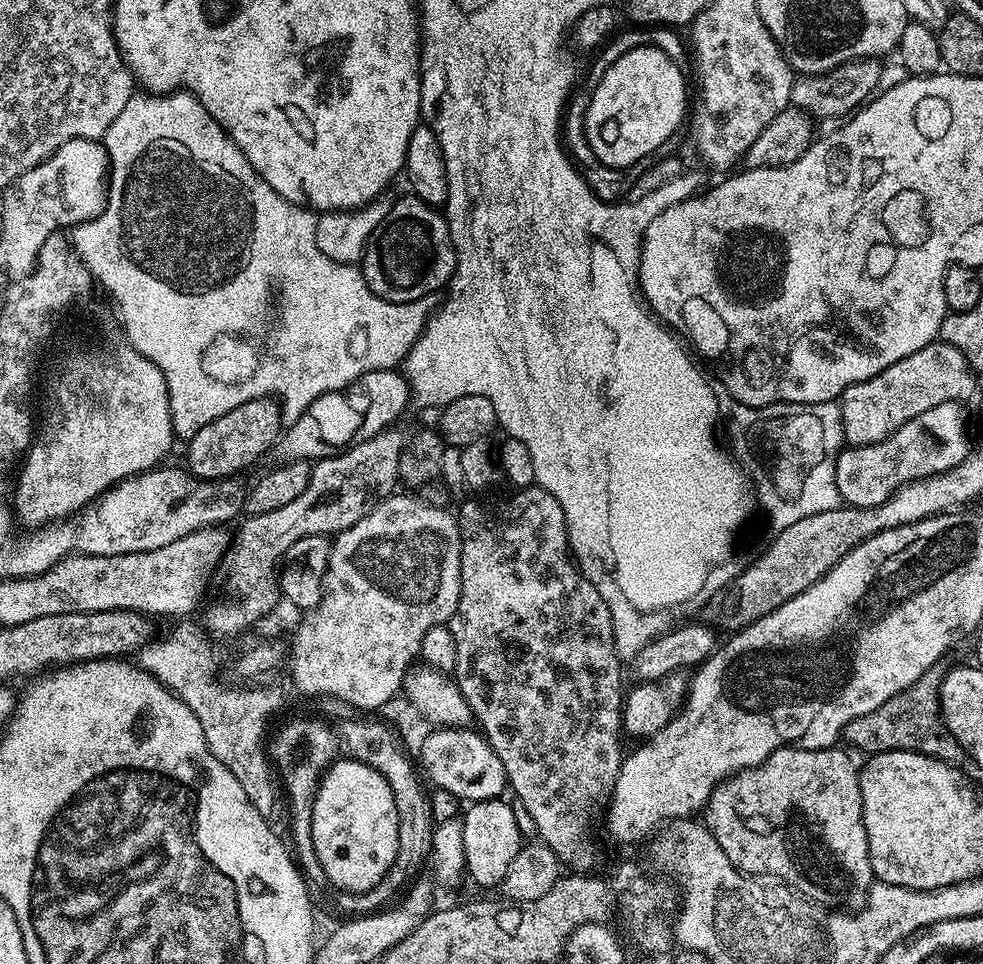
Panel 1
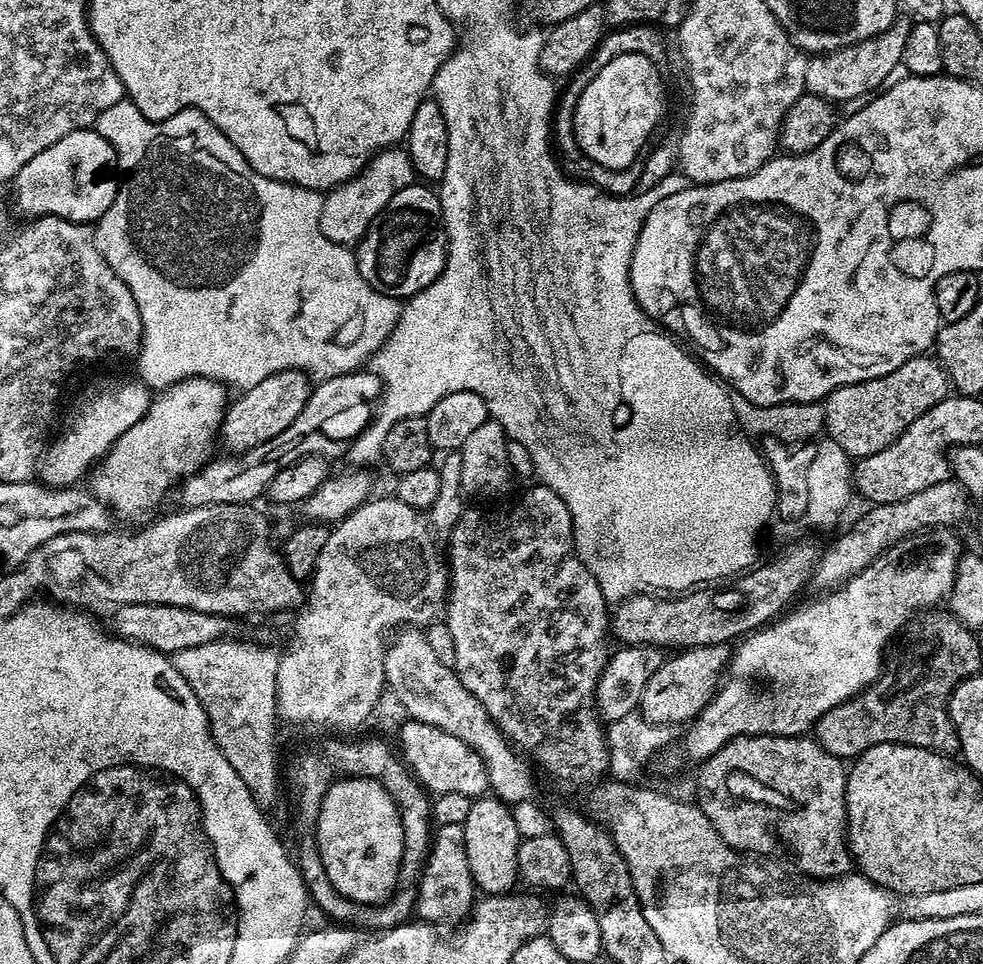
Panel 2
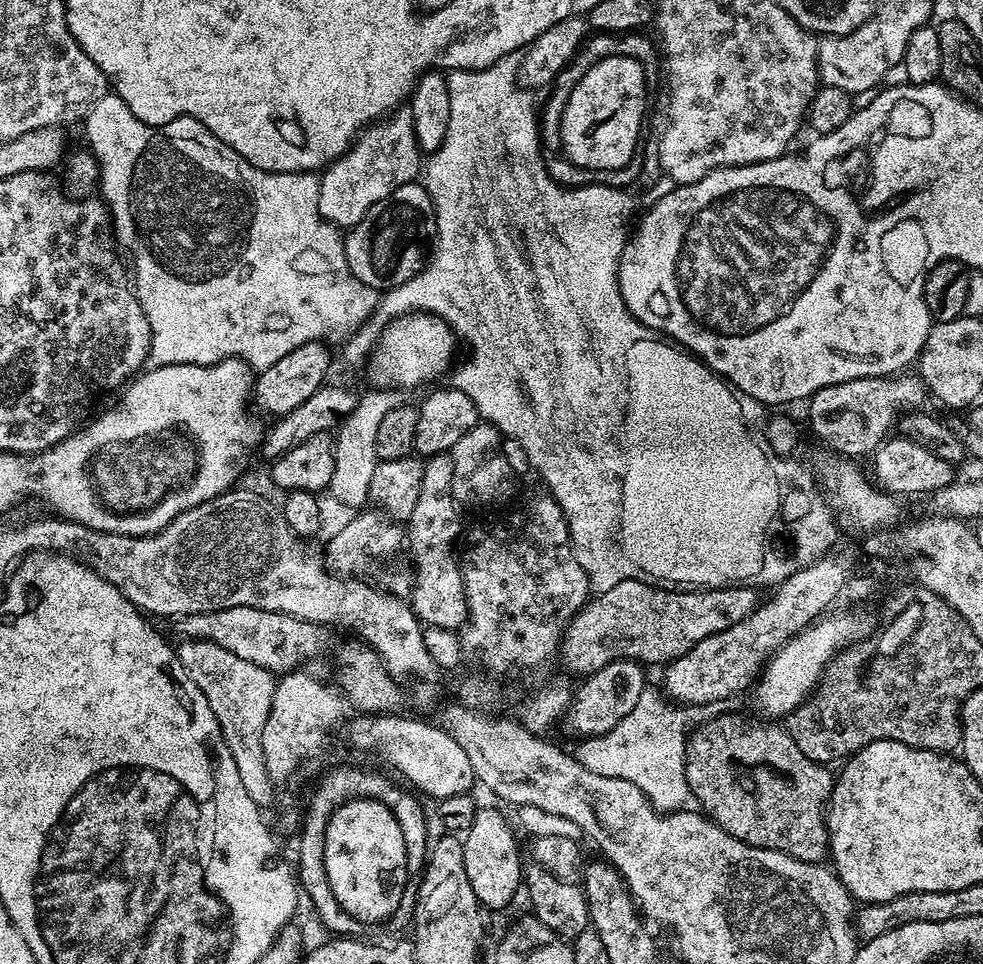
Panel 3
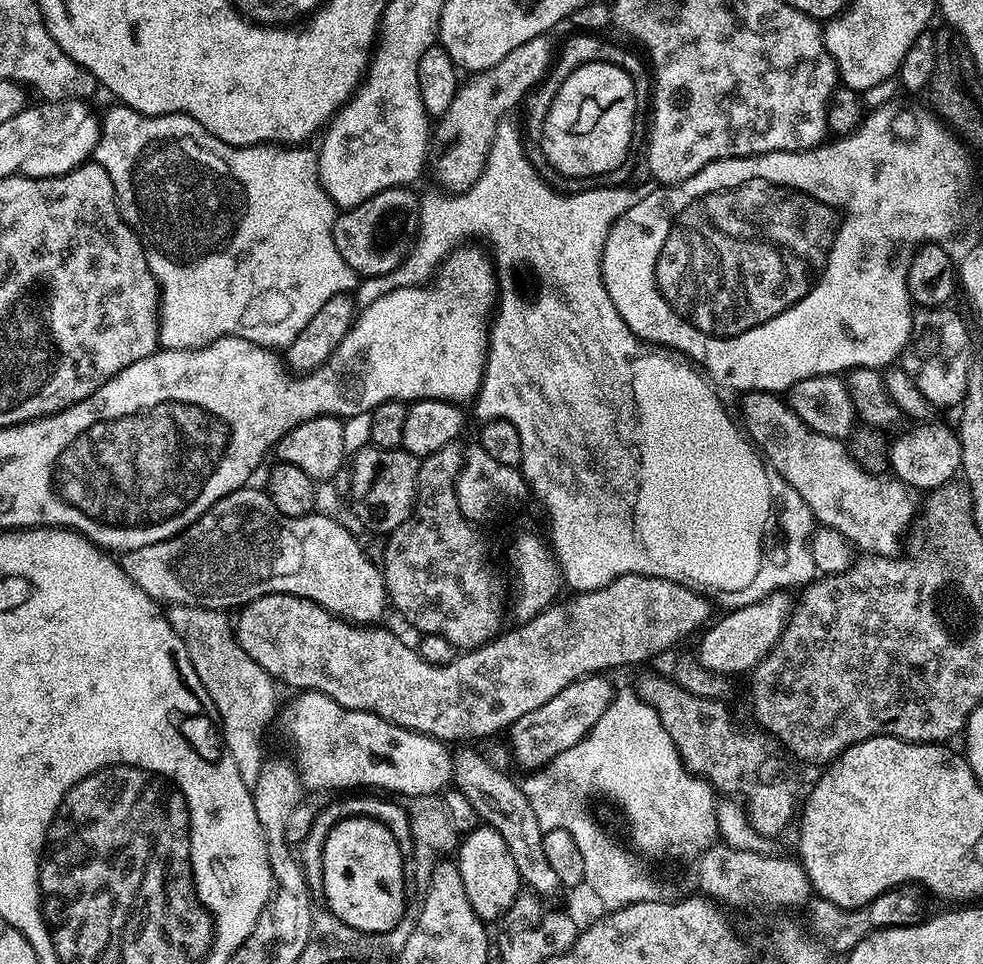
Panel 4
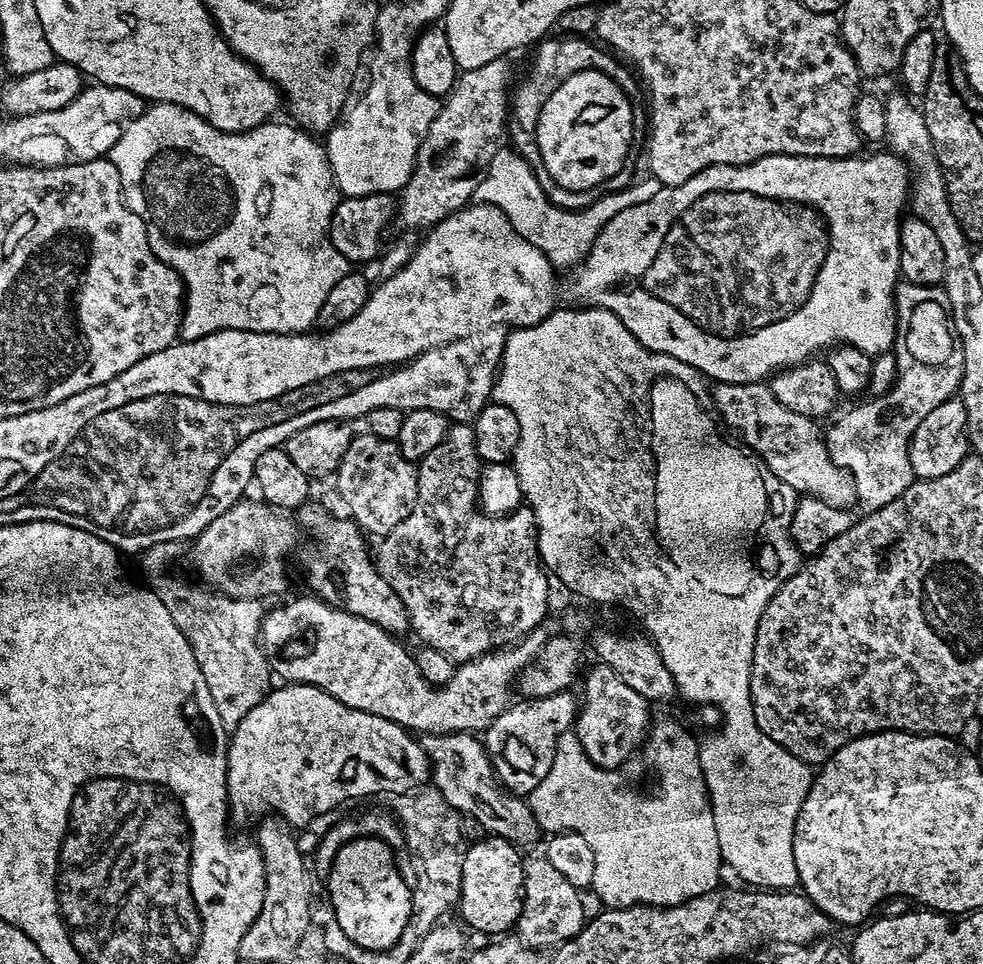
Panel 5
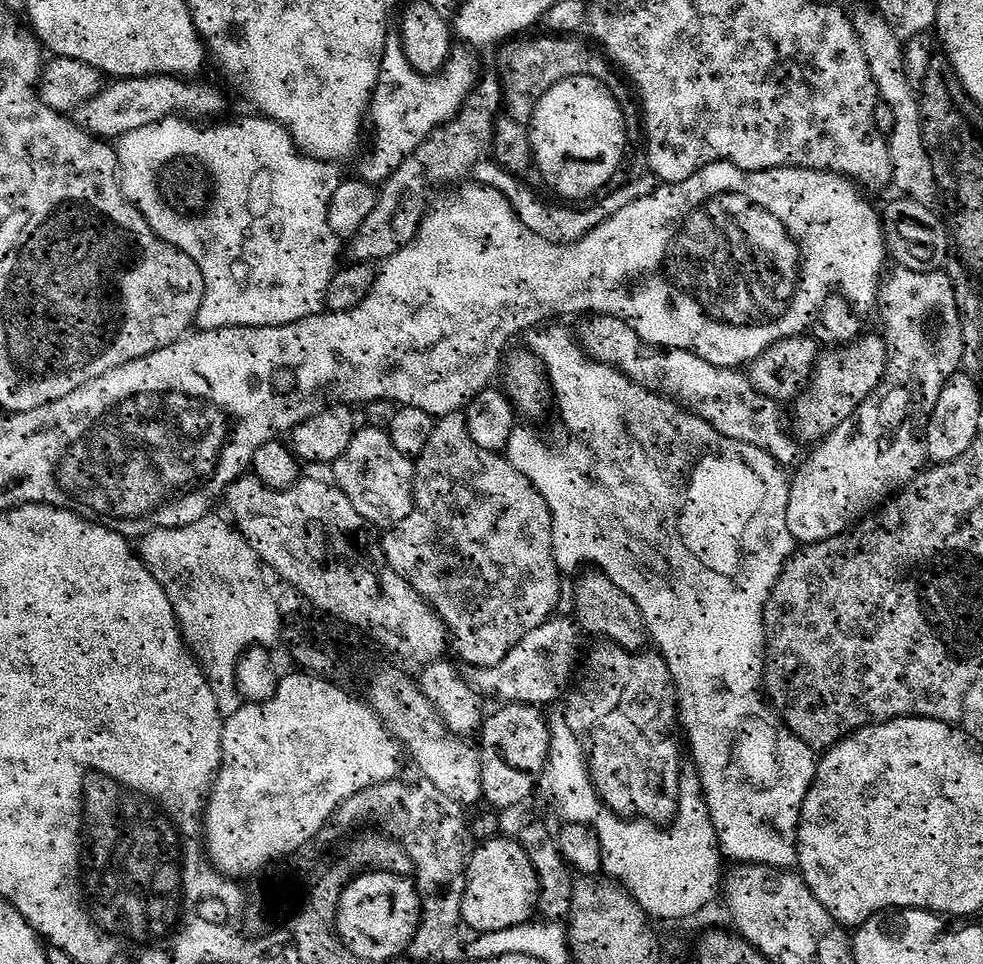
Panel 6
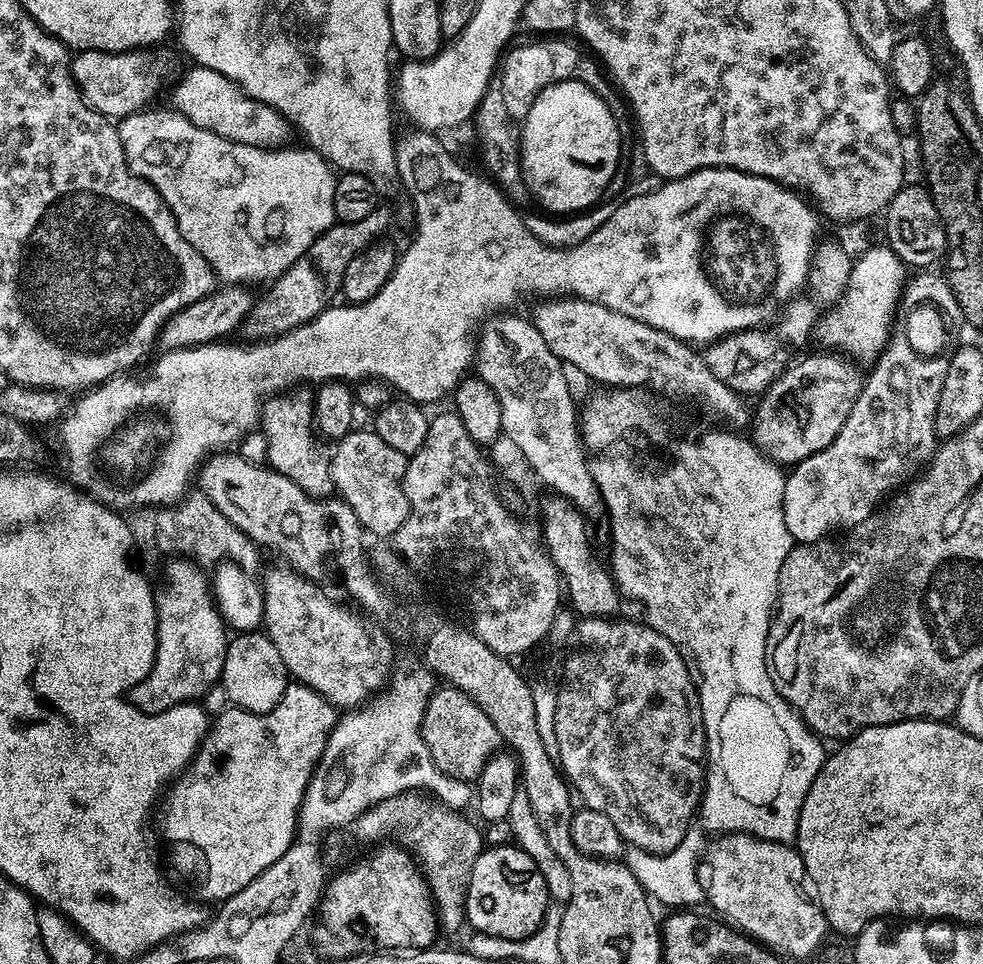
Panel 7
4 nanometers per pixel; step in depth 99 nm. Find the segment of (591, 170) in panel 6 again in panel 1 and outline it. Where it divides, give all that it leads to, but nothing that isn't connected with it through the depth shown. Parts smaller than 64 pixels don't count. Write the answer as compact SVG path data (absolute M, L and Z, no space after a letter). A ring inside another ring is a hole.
M645 46L622 54L622 58L618 58L618 62L614 62L614 66L606 70L602 82L598 82L590 98L590 106L584 115L588 145L594 150L599 163L613 169L630 167L639 159L649 156L652 151L660 150L666 138L681 131L684 107L688 104L688 88L684 85L680 67L677 61L672 60L662 50Z

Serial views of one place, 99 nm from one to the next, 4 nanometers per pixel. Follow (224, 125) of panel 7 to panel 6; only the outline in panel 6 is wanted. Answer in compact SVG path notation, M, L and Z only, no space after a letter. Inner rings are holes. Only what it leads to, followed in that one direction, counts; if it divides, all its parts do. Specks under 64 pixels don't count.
M153 74L118 78L101 89L97 96L83 105L83 119L87 127L101 138L119 138L138 126L158 122L166 116L200 118L216 116L224 108L224 96L212 84L203 84L200 78L185 78L180 74Z

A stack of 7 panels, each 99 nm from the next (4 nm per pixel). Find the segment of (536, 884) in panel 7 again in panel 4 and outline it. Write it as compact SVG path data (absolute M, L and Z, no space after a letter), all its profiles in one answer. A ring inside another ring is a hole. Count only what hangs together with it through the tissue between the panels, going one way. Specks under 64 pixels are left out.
M487 826L467 833L460 842L458 863L462 874L462 886L466 886L466 898L470 898L470 906L476 915L485 922L499 921L507 914L522 891L518 866L514 864L512 852L508 849L508 843L504 841L502 834Z

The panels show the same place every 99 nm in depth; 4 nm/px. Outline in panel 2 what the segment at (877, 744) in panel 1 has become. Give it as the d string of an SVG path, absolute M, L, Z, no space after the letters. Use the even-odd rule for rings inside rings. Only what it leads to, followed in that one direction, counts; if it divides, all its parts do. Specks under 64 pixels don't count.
M940 610L933 611L920 624L904 652L904 665L892 677L881 678L859 696L853 696L847 704L839 704L814 725L814 739L827 752L841 758L861 756L867 748L876 744L909 744L940 752L943 756L955 757L960 750L960 739L948 713L952 692L963 679L960 676L960 628L963 622L951 614L943 616Z

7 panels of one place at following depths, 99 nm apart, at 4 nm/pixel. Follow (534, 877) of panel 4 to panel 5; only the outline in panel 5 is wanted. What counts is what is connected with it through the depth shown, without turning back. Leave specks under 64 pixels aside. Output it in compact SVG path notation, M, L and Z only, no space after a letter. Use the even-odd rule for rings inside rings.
M448 732L445 736L433 736L431 734L423 737L424 753L428 755L430 764L430 780L434 787L454 806L454 810L466 816L478 818L482 822L485 833L498 836L502 840L509 840L514 845L525 846L532 844L542 836L538 822L532 813L532 807L527 799L522 796L514 796L507 788L501 786L492 771L492 763L484 749L481 737L470 732Z

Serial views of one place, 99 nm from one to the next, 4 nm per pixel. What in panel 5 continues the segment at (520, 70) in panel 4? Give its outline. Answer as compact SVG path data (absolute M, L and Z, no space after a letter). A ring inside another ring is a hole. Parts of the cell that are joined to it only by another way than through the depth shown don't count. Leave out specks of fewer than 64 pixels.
M501 58L457 75L456 84L439 105L430 130L426 130L426 138L418 146L410 178L398 193L398 220L400 216L405 229L427 230L476 196L494 154L502 147L500 139L506 136L510 89L514 84L508 62Z

